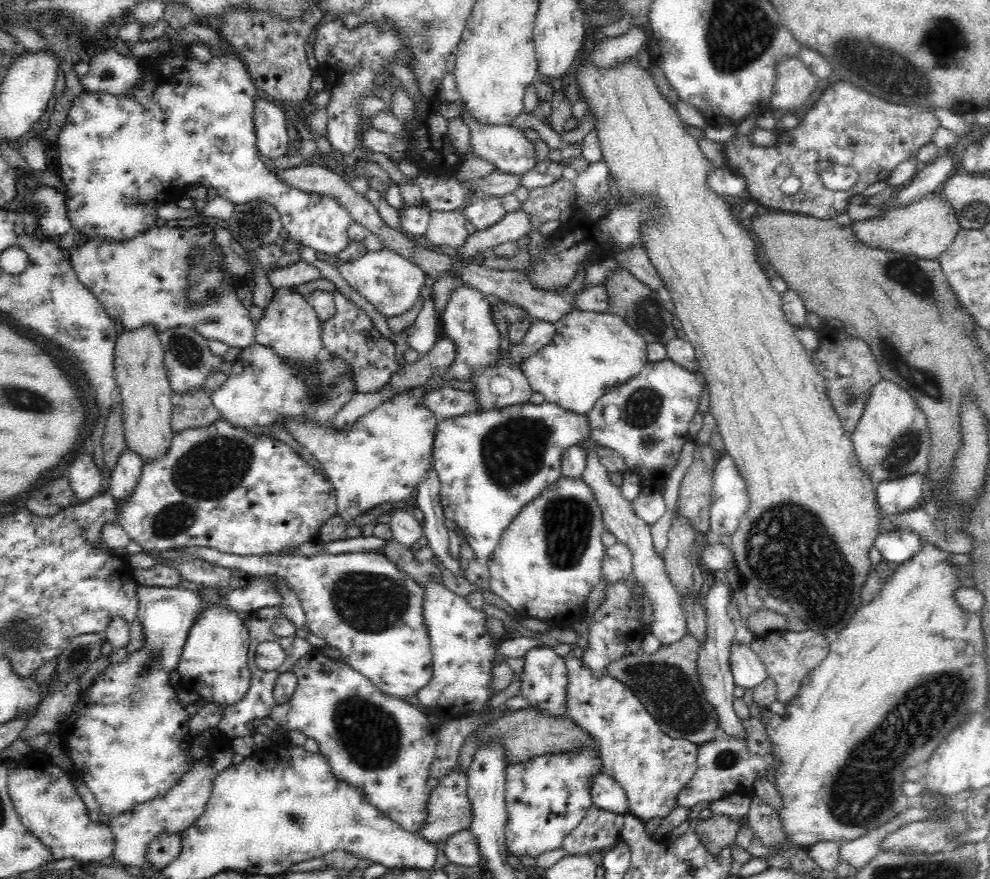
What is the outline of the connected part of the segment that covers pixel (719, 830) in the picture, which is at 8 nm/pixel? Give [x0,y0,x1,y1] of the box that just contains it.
[693,815,741,853]

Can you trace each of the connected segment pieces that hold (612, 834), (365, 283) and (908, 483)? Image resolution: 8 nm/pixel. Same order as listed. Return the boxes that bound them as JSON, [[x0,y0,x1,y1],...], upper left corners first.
[[563,806,624,855],[338,248,426,318],[874,474,924,516]]

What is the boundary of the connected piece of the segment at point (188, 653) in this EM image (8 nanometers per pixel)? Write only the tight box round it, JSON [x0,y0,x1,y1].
[175,585,251,705]

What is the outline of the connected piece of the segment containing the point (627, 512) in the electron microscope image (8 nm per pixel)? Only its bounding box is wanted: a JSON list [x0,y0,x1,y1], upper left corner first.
[580,438,689,646]

